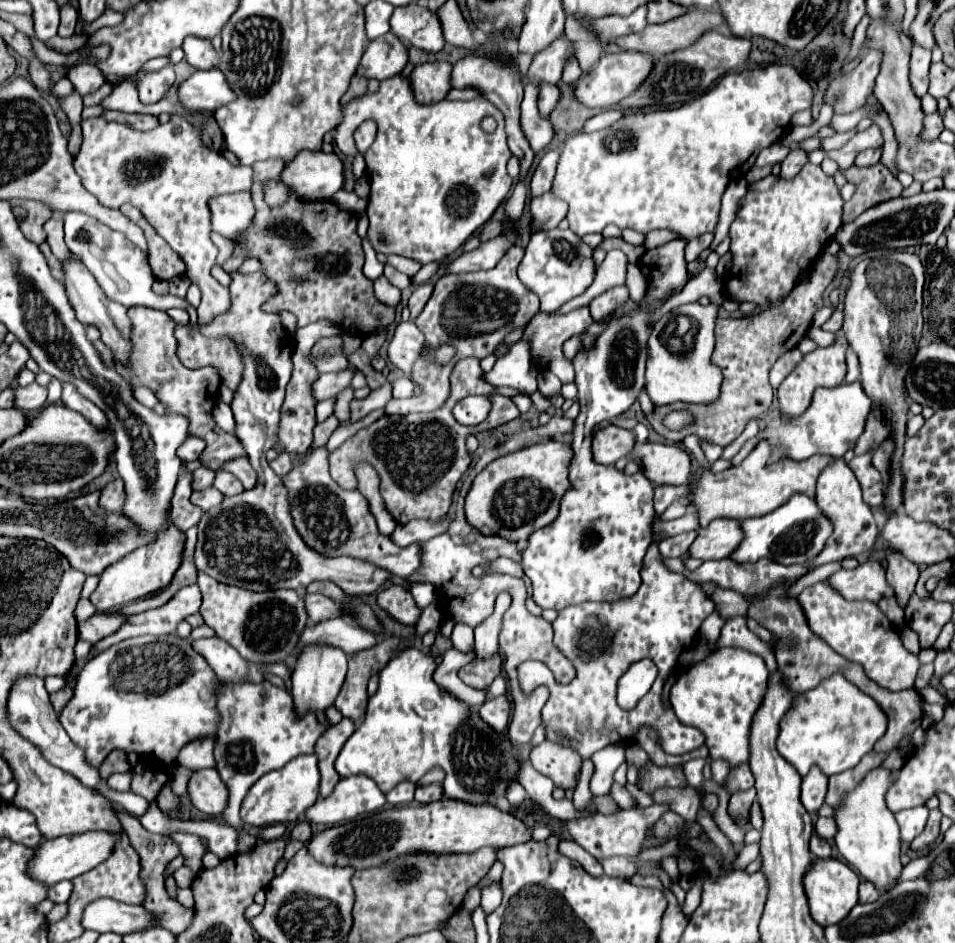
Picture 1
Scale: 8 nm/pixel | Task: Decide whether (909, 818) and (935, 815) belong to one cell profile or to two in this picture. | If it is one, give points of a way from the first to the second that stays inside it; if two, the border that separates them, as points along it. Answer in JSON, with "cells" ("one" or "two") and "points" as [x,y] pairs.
{"cells":"two","points":[[909,846],[911,842],[924,830],[924,827],[926,826],[929,817],[929,810]]}

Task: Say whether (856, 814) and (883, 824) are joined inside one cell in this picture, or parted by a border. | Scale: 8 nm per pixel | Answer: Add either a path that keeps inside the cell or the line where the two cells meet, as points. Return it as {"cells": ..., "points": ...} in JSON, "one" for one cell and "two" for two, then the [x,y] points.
{"cells":"one","points":[[859,810]]}

